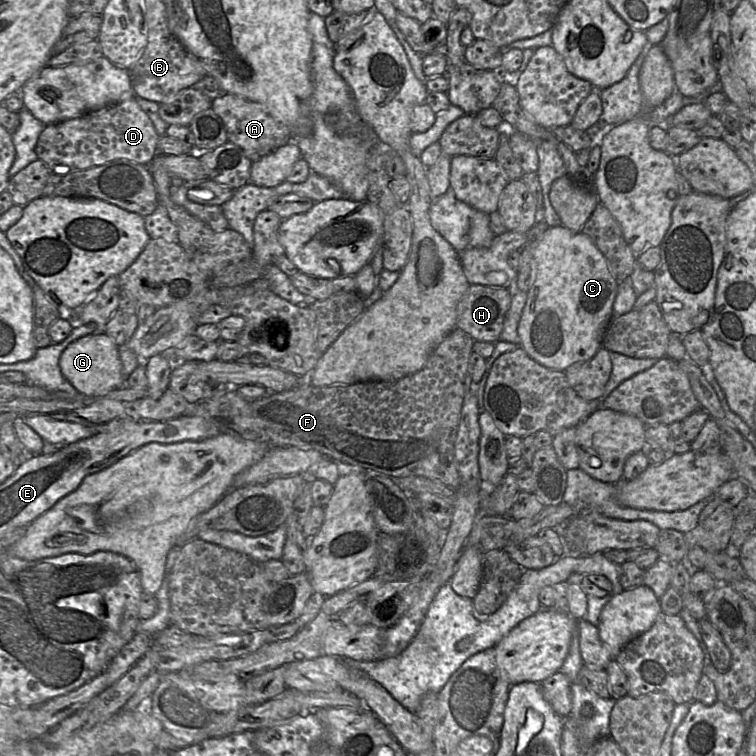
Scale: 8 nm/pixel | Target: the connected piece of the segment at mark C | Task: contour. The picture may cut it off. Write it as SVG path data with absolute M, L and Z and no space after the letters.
M563 225L548 227L535 242L534 260L535 280L527 291L527 300L518 325L520 346L541 365L564 371L574 363L589 360L602 346L604 333L613 318L619 281L590 237Z

